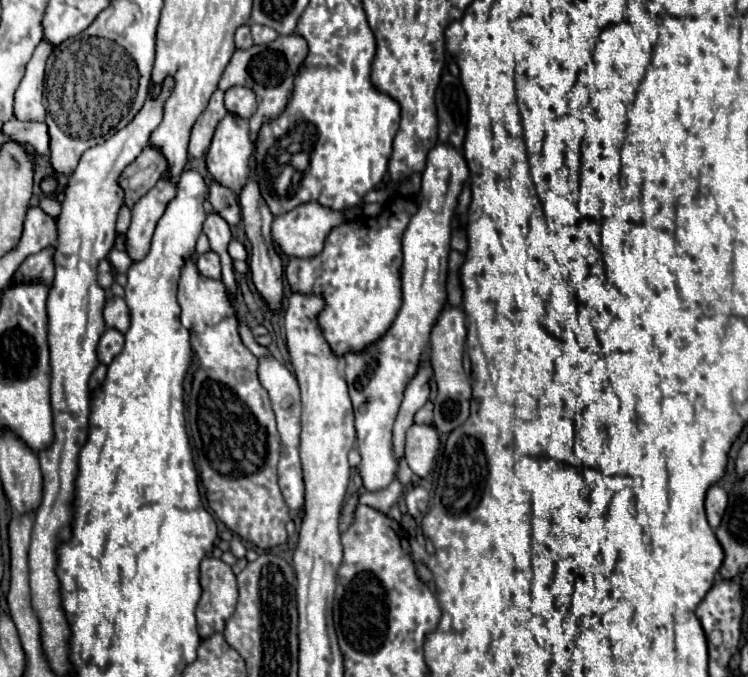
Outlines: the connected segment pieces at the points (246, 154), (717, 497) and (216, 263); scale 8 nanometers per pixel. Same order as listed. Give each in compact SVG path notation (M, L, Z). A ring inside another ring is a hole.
M228 112L220 120L206 154L210 176L238 194L248 182L250 154L252 142L248 136L248 120Z
M712 486L708 490L708 494L706 494L706 514L708 514L708 522L710 522L710 526L714 530L718 528L726 506L728 506L728 494L726 494L726 490L720 488L720 486Z
M206 252L206 254L200 254L196 256L196 266L198 270L208 276L208 278L220 278L220 258L216 252Z

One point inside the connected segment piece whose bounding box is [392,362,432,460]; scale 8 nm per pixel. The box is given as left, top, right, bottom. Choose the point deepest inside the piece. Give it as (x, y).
(416, 394)

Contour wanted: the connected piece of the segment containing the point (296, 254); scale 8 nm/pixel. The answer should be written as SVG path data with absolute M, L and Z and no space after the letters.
M308 202L308 204L300 204L300 208L294 208L282 216L276 216L272 224L272 238L282 248L284 254L292 258L310 258L322 252L328 232L332 232L332 228L340 226L342 222L344 222L342 212L324 208L322 204L316 204L316 202Z

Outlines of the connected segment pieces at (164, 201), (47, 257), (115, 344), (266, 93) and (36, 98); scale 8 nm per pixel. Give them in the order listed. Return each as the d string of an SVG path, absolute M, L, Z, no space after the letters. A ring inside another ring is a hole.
M158 180L132 208L132 224L126 232L126 250L132 260L142 260L150 250L150 240L160 216L176 196L176 188L170 180Z
M44 248L40 250L36 256L28 256L28 260L24 260L24 264L18 268L18 272L14 274L12 282L26 282L26 280L40 280L44 284L52 284L54 280L54 260L52 260L52 252L56 248Z
M108 328L98 344L98 360L104 364L110 364L114 356L118 356L124 348L124 334L116 332L114 328Z
M296 34L278 36L272 44L236 50L218 82L218 88L226 91L231 84L246 84L256 92L258 106L262 106L262 120L274 120L276 116L280 116L280 112L288 106L288 100L292 98L294 76L300 70L304 56L308 56L308 42L304 40L304 36Z
M42 40L26 66L26 76L22 78L14 100L14 116L18 120L44 120L44 66L52 48L54 46L48 44L48 40Z

